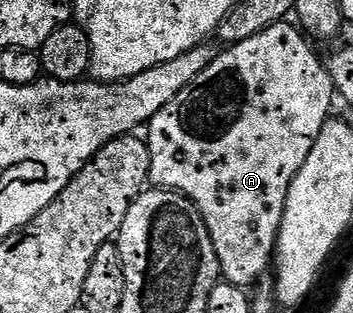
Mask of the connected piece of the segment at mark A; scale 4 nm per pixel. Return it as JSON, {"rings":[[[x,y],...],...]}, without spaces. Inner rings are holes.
{"rings":[[[286,21],[255,33],[255,37],[247,37],[247,41],[239,41],[226,46],[225,51],[222,50],[217,54],[215,61],[211,61],[211,65],[207,65],[207,69],[203,69],[201,76],[191,86],[183,89],[179,93],[179,97],[175,97],[175,101],[163,105],[163,109],[159,109],[159,113],[155,113],[155,117],[150,119],[147,124],[147,132],[149,131],[147,142],[151,157],[150,180],[158,188],[178,191],[192,201],[194,208],[203,217],[203,221],[207,225],[207,233],[215,245],[215,253],[219,257],[221,266],[221,279],[227,283],[234,283],[237,287],[252,288],[252,283],[264,273],[266,268],[270,268],[271,260],[274,258],[274,247],[277,243],[277,231],[280,229],[284,213],[284,202],[287,201],[288,186],[291,185],[292,179],[299,173],[300,167],[307,160],[307,155],[311,153],[312,146],[315,145],[323,125],[331,117],[332,111],[329,110],[333,107],[333,99],[335,100],[333,79],[330,77],[329,68],[323,59],[313,52],[312,45],[314,46],[292,22]]]}

